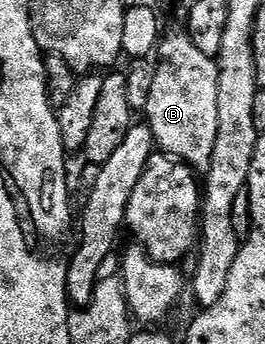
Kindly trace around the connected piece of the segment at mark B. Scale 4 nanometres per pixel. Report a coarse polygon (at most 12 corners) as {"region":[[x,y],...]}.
{"region":[[162,39],[145,124],[205,172],[217,145],[219,63]]}

